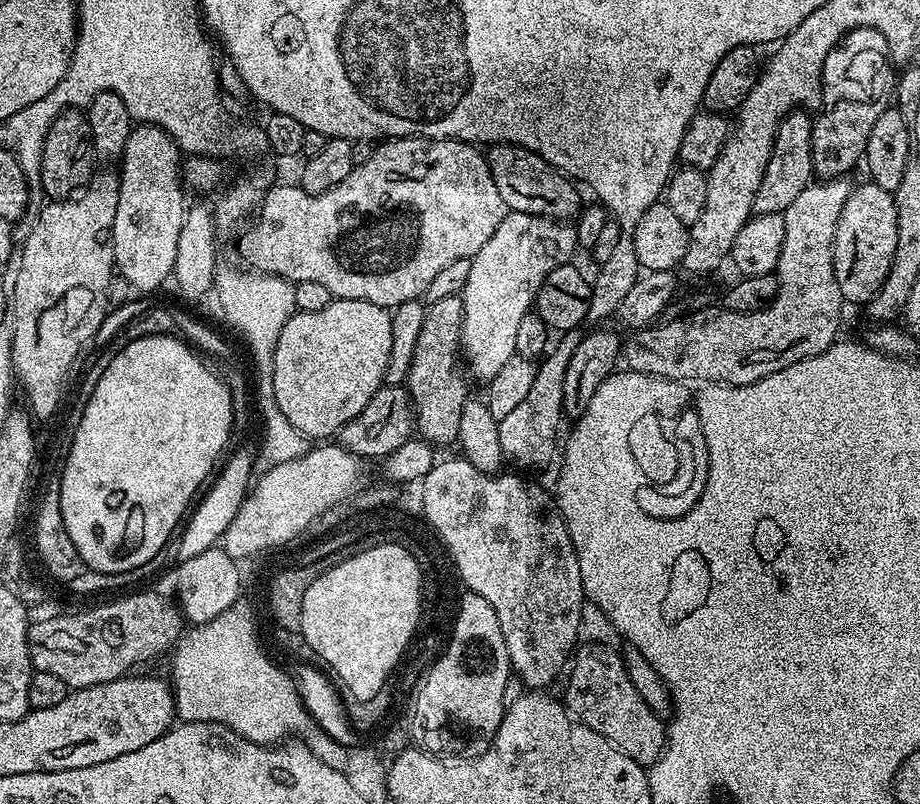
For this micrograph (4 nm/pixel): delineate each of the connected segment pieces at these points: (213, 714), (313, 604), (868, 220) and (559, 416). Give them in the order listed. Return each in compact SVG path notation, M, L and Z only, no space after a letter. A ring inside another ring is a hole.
M224 618L218 620L222 624L210 624L207 628L192 632L192 635L181 635L171 649L172 656L172 694L176 698L176 715L181 721L193 724L194 722L214 722L224 724L234 730L239 736L245 736L250 742L265 746L275 746L289 738L302 742L308 737L308 720L311 714L299 698L298 690L292 680L285 680L275 668L258 668L254 662L256 654L240 654L238 648L230 642L230 634L226 634Z
M401 543L373 546L368 552L357 554L353 557L346 557L340 565L333 569L326 570L306 590L306 598L302 598L302 622L300 623L299 634L305 645L312 647L326 663L332 667L331 675L339 682L348 683L348 689L357 694L371 694L380 684L381 678L388 673L391 660L395 659L396 651L402 646L406 634L412 630L412 558L409 553L402 552Z
M871 182L860 185L857 183L846 198L846 206L842 206L842 218L838 218L838 230L834 234L834 278L838 278L838 290L849 305L867 305L874 298L874 294L878 294L882 282L886 282L892 269L897 246L898 210L895 195Z
M579 328L563 333L557 343L549 349L546 357L543 357L537 365L533 385L530 386L526 398L517 405L513 411L500 420L498 440L502 445L505 457L522 468L534 468L546 465L558 450L556 436L563 421L565 376L568 357L572 356L578 343L582 342L585 331Z

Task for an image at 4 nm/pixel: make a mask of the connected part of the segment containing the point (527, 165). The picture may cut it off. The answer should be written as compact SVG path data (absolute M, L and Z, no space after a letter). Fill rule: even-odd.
M493 144L487 149L486 155L490 174L494 178L494 186L498 186L498 194L502 194L502 202L511 211L544 216L548 220L559 220L561 222L568 222L579 216L582 207L579 192L581 189L563 172L559 172L552 161L544 160L538 153L526 150L517 144Z

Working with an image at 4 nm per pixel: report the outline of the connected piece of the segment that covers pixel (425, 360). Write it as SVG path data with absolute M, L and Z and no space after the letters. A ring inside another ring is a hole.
M460 296L439 299L425 309L422 330L414 345L414 358L410 358L406 381L406 388L412 391L412 400L403 392L403 387L380 387L374 398L362 406L362 414L350 418L350 422L340 428L338 443L341 448L353 452L358 458L389 456L398 450L398 446L402 446L402 442L413 439L412 408L416 411L416 428L420 431L417 433L429 444L456 444L462 406L470 396L462 371L460 336L463 313L463 299Z

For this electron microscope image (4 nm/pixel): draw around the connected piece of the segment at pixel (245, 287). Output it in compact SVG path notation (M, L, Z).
M228 268L217 271L216 283L214 285L214 297L220 303L220 308L224 311L224 320L237 332L238 335L244 336L248 343L248 348L252 351L252 356L256 359L256 364L264 370L271 369L272 355L274 346L278 346L278 334L282 334L282 326L286 326L292 313L296 311L294 302L294 284L291 280L284 280L280 276L270 276L255 270L243 270L239 272L236 268Z

